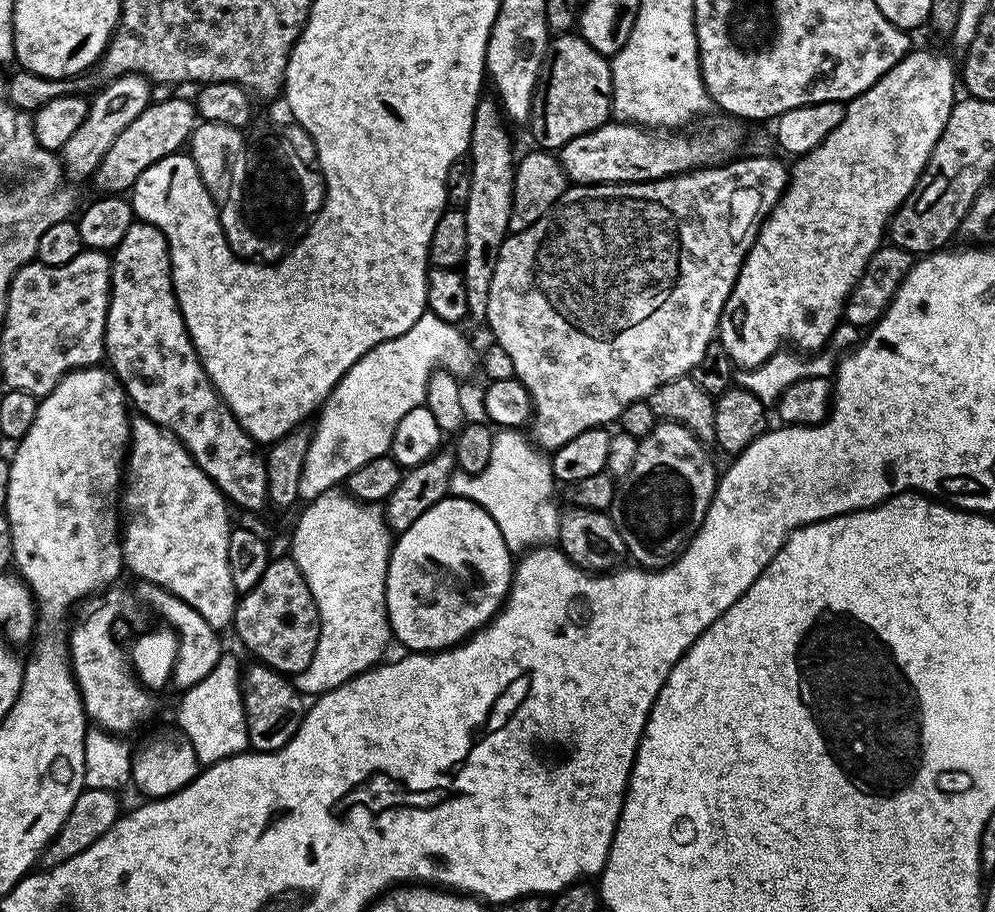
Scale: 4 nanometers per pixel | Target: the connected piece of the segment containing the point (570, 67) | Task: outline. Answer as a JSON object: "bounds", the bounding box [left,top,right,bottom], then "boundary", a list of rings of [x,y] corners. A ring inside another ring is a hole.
{"bounds":[530,34,612,150],"boundary":[[[556,34],[549,39],[548,52],[544,56],[544,65],[540,71],[540,77],[536,83],[536,93],[532,99],[532,115],[530,125],[532,124],[532,136],[536,139],[535,143],[545,150],[558,150],[570,142],[570,138],[578,138],[578,134],[586,134],[590,130],[600,128],[603,124],[609,123],[612,116],[612,66],[609,57],[598,54],[579,34]]]}

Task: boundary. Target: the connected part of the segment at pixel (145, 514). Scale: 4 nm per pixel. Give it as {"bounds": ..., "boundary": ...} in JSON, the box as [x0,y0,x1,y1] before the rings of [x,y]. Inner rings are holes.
{"bounds":[122,415,238,630],"boundary":[[[137,415],[131,421],[131,426],[132,439],[128,445],[126,471],[122,481],[122,551],[126,557],[127,571],[129,568],[134,575],[140,576],[136,578],[139,578],[141,581],[157,584],[170,594],[182,598],[182,602],[186,602],[186,606],[198,610],[198,614],[202,614],[202,618],[206,618],[208,625],[214,629],[223,630],[227,624],[229,627],[235,621],[238,603],[238,593],[234,586],[234,578],[230,578],[230,554],[228,551],[230,550],[230,534],[232,533],[233,525],[231,523],[228,524],[229,501],[225,500],[213,480],[196,465],[192,455],[186,451],[182,446],[182,442],[174,433],[167,432],[162,426],[150,422],[142,415]]]}

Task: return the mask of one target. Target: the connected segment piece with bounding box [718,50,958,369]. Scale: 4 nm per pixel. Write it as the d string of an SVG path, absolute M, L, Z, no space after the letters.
M909 51L908 55L902 57L888 73L882 78L878 78L878 82L874 82L874 86L870 86L862 94L858 94L852 100L847 101L842 122L838 122L838 126L834 126L834 130L830 130L830 134L818 147L807 152L805 156L799 157L793 163L796 165L791 165L788 185L785 186L784 193L780 195L780 200L774 206L774 210L768 213L764 225L760 228L760 233L757 234L756 240L750 246L750 250L740 267L738 278L734 282L734 290L730 290L730 298L726 298L726 306L720 315L718 342L726 350L726 354L732 359L732 363L737 369L758 366L785 346L791 346L804 354L815 354L825 347L824 343L835 332L837 335L842 324L844 305L848 302L848 296L851 294L853 286L860 281L860 275L864 273L866 262L870 262L876 249L881 247L892 215L900 209L900 205L914 190L918 178L924 173L926 162L950 118L953 104L958 99L958 93L956 93L958 68L957 65L956 68L952 65L953 57L949 56L943 56L940 52Z

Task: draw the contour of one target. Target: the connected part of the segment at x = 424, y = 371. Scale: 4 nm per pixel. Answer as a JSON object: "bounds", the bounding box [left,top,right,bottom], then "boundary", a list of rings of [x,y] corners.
{"bounds":[298,310,472,501],"boundary":[[[425,310],[406,334],[374,346],[374,350],[350,366],[318,413],[320,421],[312,432],[310,450],[306,450],[306,462],[302,462],[302,482],[298,482],[301,501],[333,491],[358,466],[389,455],[393,425],[416,405],[424,404],[428,377],[433,372],[443,369],[457,378],[471,374],[472,348],[460,330],[457,325],[442,322],[438,314]]]}

